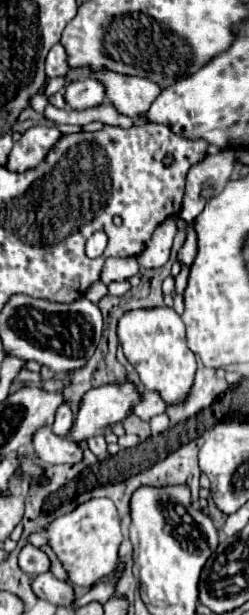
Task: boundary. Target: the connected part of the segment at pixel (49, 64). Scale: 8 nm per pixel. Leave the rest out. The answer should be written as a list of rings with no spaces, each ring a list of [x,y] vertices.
[[[62,44],[52,46],[52,50],[48,52],[48,58],[46,58],[46,74],[48,74],[48,78],[66,76],[68,70],[70,70],[70,66],[68,66],[68,54],[66,54],[64,46]]]

